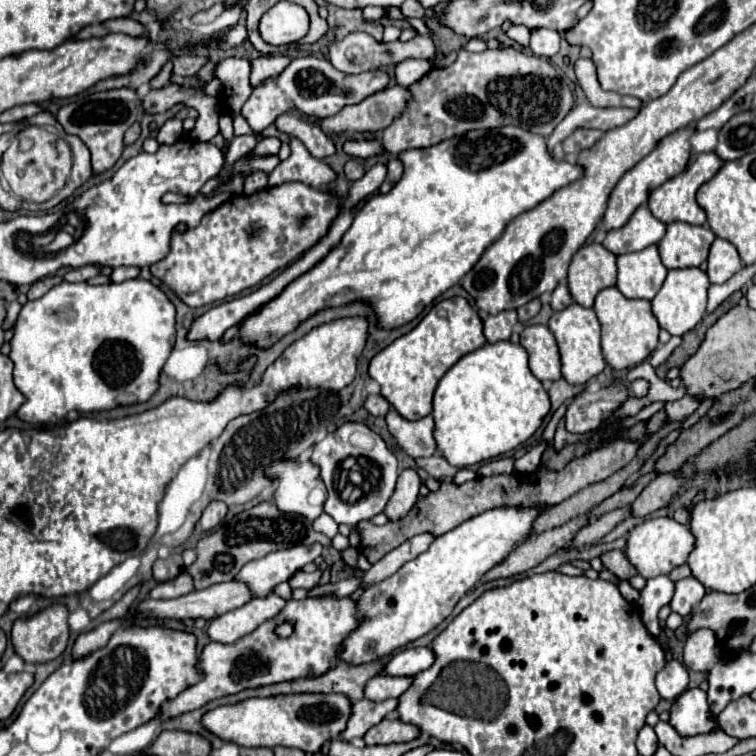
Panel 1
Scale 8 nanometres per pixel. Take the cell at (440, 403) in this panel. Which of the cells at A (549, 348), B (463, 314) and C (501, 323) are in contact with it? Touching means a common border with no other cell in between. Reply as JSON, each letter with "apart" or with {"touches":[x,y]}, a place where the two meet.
{"A":{"touches":[528,362]},"B":{"touches":[449,369]},"C":{"touches":[498,341]}}

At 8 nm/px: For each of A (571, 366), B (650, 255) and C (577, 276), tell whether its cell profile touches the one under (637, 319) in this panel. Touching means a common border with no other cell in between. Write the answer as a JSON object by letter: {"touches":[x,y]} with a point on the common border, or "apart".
{"A":{"touches":[600,336]},"B":{"touches":[630,297]},"C":{"touches":[599,292]}}

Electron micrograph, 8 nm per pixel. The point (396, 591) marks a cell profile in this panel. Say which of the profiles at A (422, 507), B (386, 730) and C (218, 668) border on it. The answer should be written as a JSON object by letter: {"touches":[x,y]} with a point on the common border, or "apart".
{"A":{"touches":[486,511]},"B":"apart","C":{"touches":[350,631]}}

